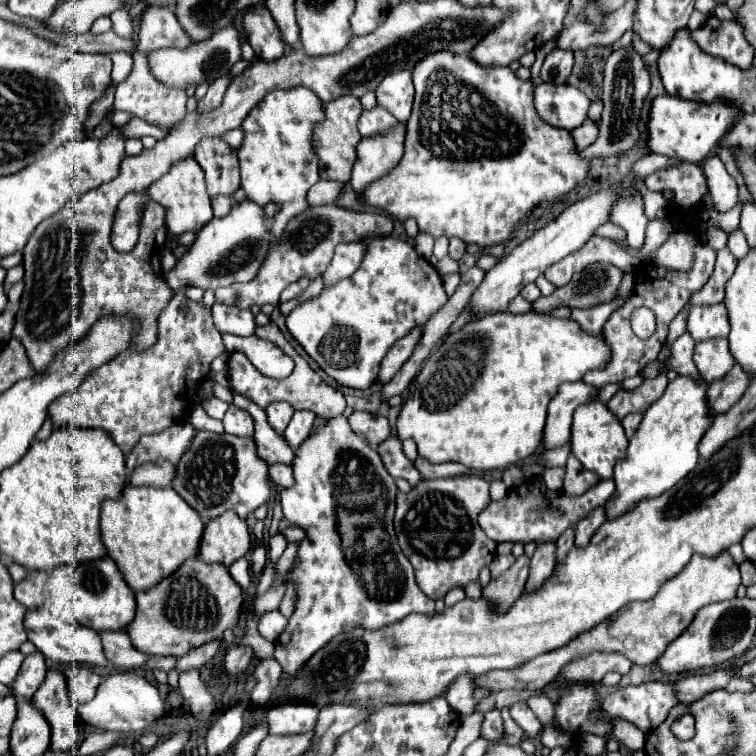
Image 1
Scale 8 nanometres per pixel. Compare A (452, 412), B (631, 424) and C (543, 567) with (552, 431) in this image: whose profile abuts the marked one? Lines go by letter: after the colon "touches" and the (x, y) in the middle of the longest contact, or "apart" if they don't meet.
A: touches (548, 405)
B: apart
C: apart

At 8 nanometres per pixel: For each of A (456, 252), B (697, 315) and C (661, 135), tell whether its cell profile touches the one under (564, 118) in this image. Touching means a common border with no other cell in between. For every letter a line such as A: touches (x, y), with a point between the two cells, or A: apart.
A: apart
B: apart
C: apart

